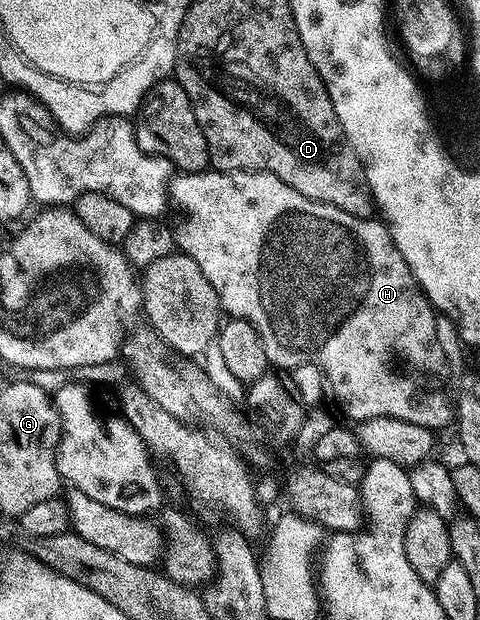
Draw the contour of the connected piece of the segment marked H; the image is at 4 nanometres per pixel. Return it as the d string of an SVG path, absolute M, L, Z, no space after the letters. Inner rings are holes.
M208 168L202 174L176 173L169 182L169 202L172 207L175 205L183 213L179 226L174 227L176 247L193 260L197 260L197 268L205 272L205 280L209 280L209 284L213 284L213 292L217 292L222 313L231 318L244 318L257 328L265 344L268 363L275 365L276 362L277 365L283 366L287 358L293 357L294 354L304 354L302 357L306 361L314 362L323 369L330 393L332 390L339 397L344 412L349 417L356 418L356 423L364 423L373 417L395 417L397 420L411 421L428 428L452 425L453 410L443 410L443 406L439 406L439 390L431 390L435 382L443 381L440 378L431 378L431 382L423 386L423 378L419 378L423 370L427 370L427 374L435 374L435 366L439 366L439 350L435 350L435 346L441 341L441 335L435 327L436 311L419 286L419 281L413 276L409 264L405 264L397 244L391 239L391 234L382 221L358 218L336 206L309 200L309 196L301 196L297 188L285 184L285 180L264 170ZM403 362L407 362L407 366L419 366L419 370L395 370L395 366L403 366Z

